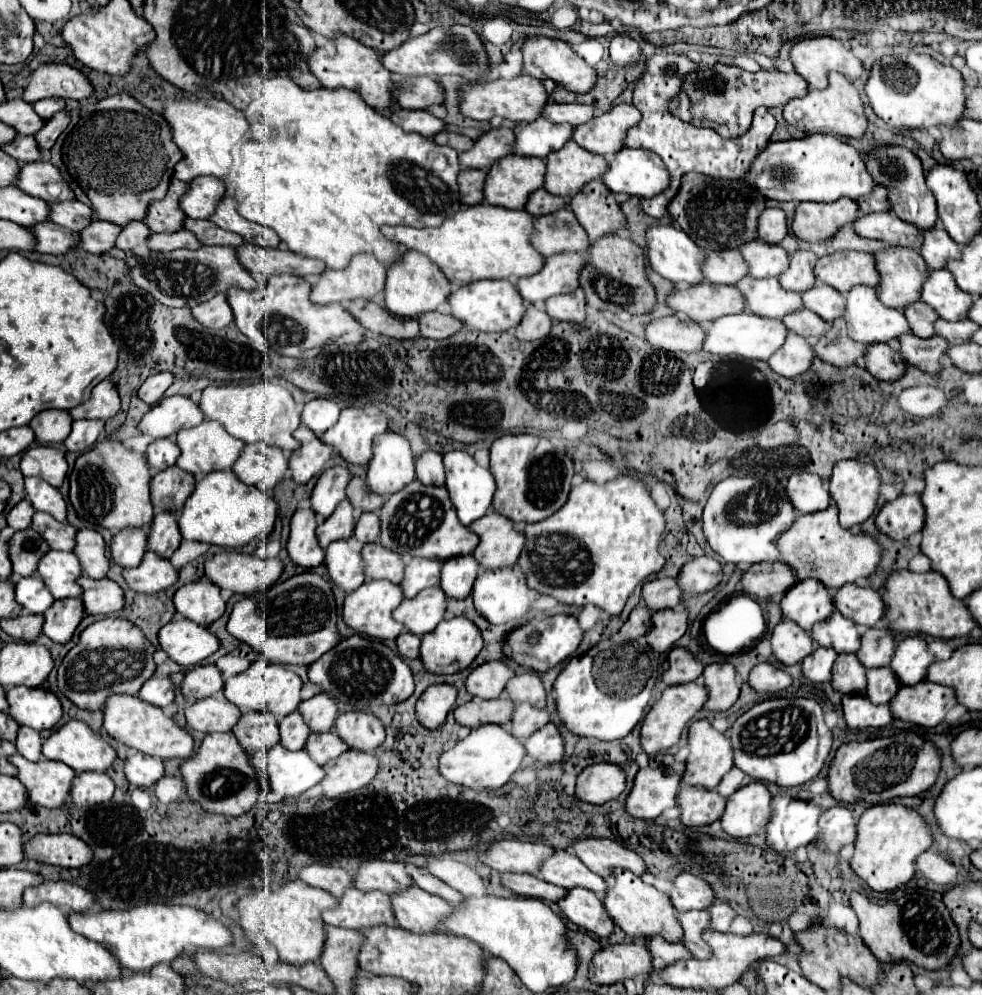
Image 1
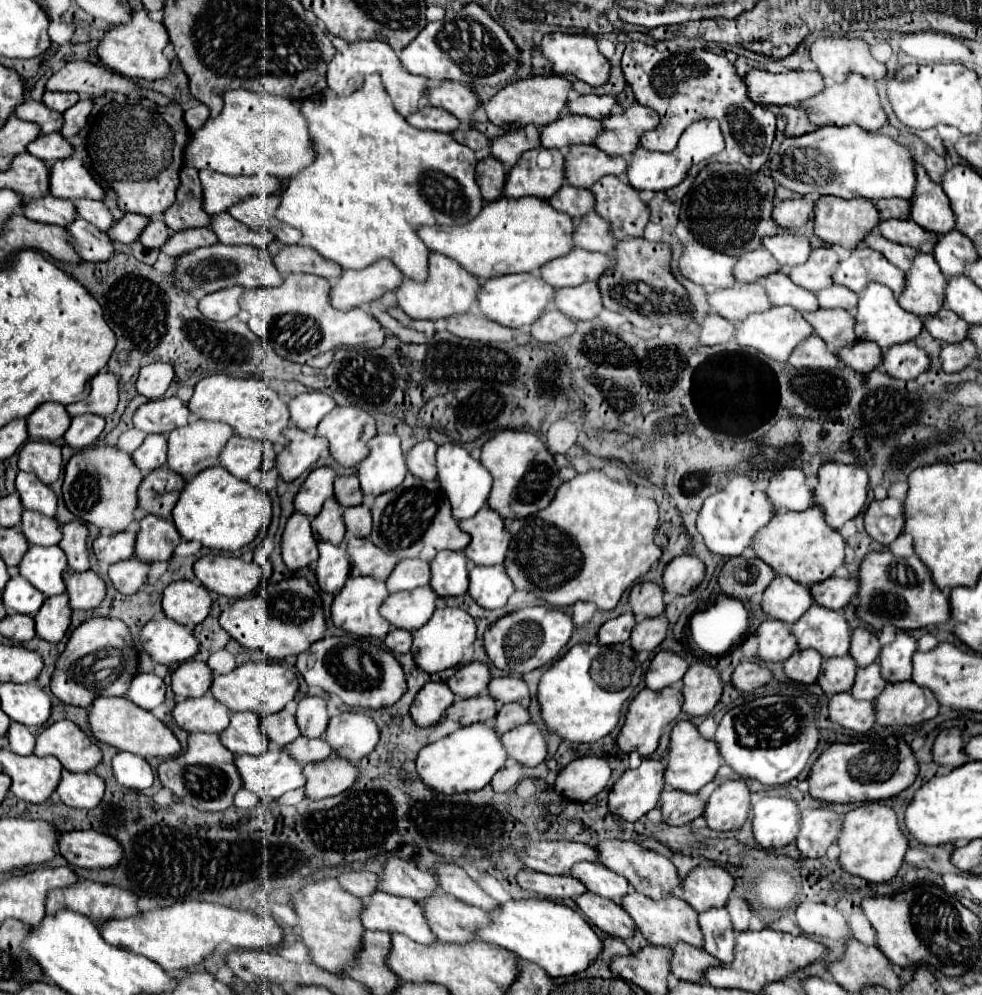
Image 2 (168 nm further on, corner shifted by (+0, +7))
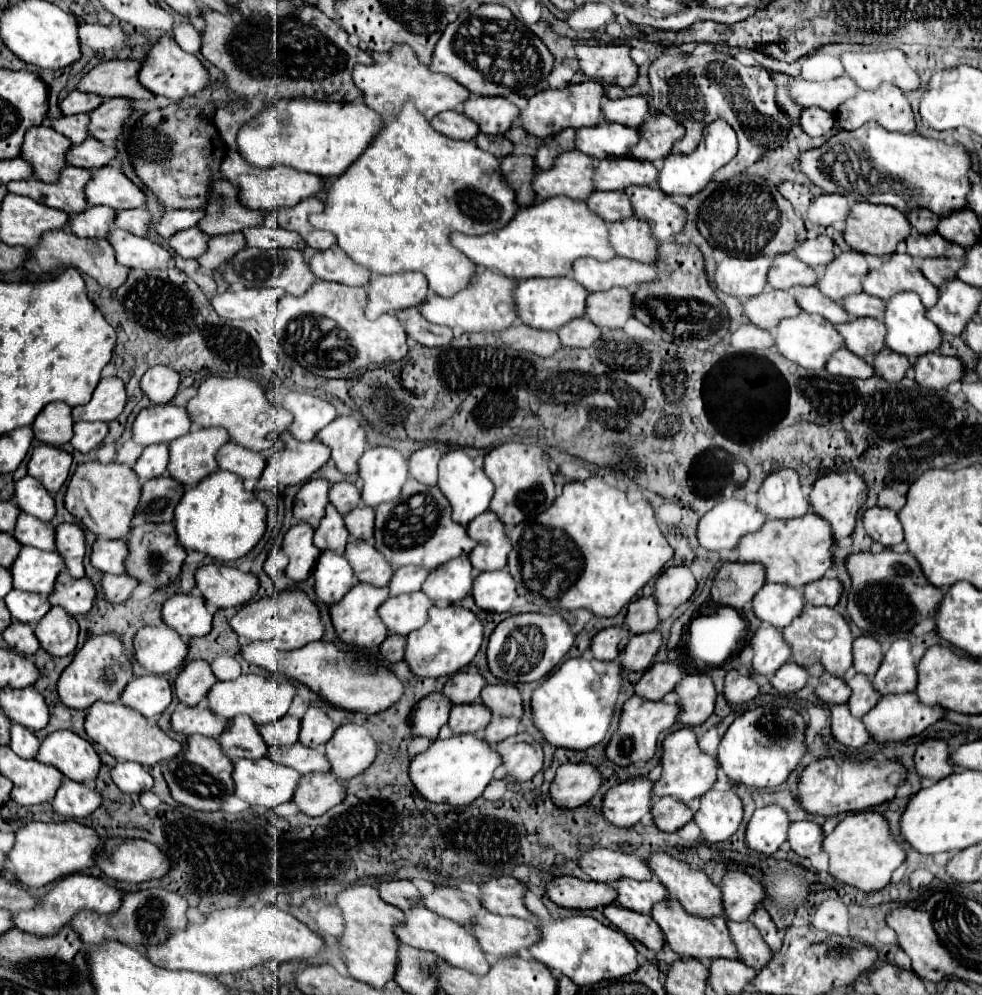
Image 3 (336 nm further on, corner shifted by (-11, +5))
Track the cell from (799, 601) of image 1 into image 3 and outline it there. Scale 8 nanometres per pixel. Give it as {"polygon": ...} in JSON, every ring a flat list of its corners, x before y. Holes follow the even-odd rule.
{"polygon":[[765,584,753,598,753,614,775,628,785,628,803,610,803,592,791,586]]}

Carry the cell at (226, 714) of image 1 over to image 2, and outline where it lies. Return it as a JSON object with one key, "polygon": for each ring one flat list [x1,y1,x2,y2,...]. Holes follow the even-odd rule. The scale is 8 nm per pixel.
{"polygon":[[208,692,200,698,188,698,176,704,172,710,176,724,188,732,224,732,230,724,230,710,218,704]]}

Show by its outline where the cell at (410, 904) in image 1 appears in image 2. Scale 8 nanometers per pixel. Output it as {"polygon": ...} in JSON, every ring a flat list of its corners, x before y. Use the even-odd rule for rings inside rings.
{"polygon":[[436,892,436,896,428,896,420,906,424,908,424,918,428,920,434,936,442,942,470,942,474,940,474,930,490,922,488,912,440,892]]}

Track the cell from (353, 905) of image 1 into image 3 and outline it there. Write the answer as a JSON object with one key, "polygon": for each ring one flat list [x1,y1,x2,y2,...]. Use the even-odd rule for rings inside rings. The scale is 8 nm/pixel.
{"polygon":[[413,906,409,912,407,912,407,922,405,926,399,926,395,928,395,934,399,936,399,940,403,944,409,944,409,946,415,946,419,950,427,950,427,952,433,952,437,954,441,960,445,960,447,964,451,966,457,966,457,968,463,968,463,970,471,970,473,974,487,974,491,962,489,958,483,954,479,942,473,938,471,932,467,932,463,926,443,918,443,916,437,916,435,912,427,910,425,906]]}

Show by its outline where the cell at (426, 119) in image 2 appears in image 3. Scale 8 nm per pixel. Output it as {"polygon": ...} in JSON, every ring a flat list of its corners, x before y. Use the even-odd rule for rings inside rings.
{"polygon":[[459,112,437,114,431,120,431,126,437,132,451,136,455,140,473,140,479,134,479,126,475,126,475,122,471,118,467,118,465,114,459,114]]}

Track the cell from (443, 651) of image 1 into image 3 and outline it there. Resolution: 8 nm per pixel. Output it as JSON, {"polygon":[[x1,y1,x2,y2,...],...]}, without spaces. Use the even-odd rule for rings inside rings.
{"polygon":[[449,604,445,608,431,606,429,620,419,630,407,634,407,650,403,660,407,662,409,670,415,676,423,678,451,676,475,658,481,642,483,642,483,624,471,610,465,610,459,604]]}

